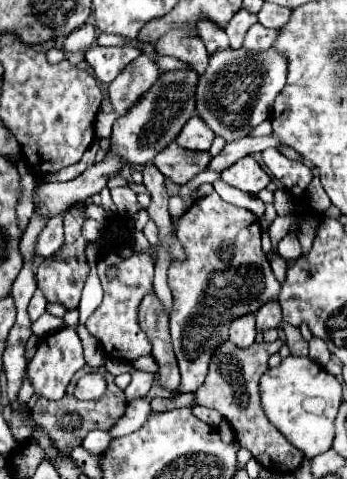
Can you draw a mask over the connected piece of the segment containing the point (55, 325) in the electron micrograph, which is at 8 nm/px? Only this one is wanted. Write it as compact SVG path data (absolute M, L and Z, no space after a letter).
M45 312L33 326L35 326L35 334L37 334L37 336L43 336L43 334L49 334L51 330L63 328L65 324L63 324L61 318L55 318L55 316L51 316L51 314Z

